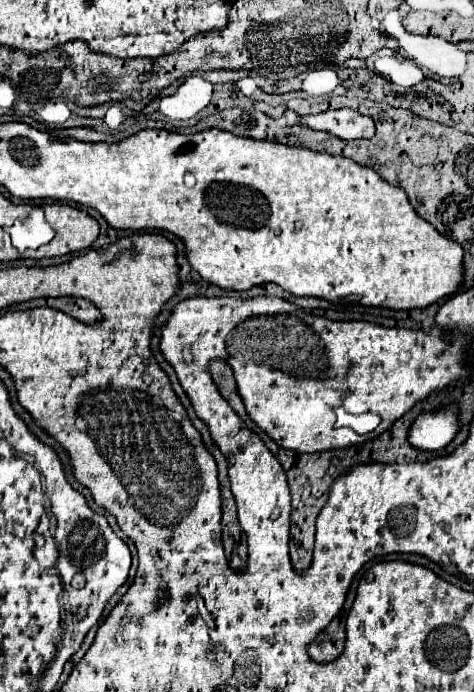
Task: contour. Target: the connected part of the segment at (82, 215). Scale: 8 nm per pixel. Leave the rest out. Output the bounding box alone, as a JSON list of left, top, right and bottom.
[45,204,99,256]

